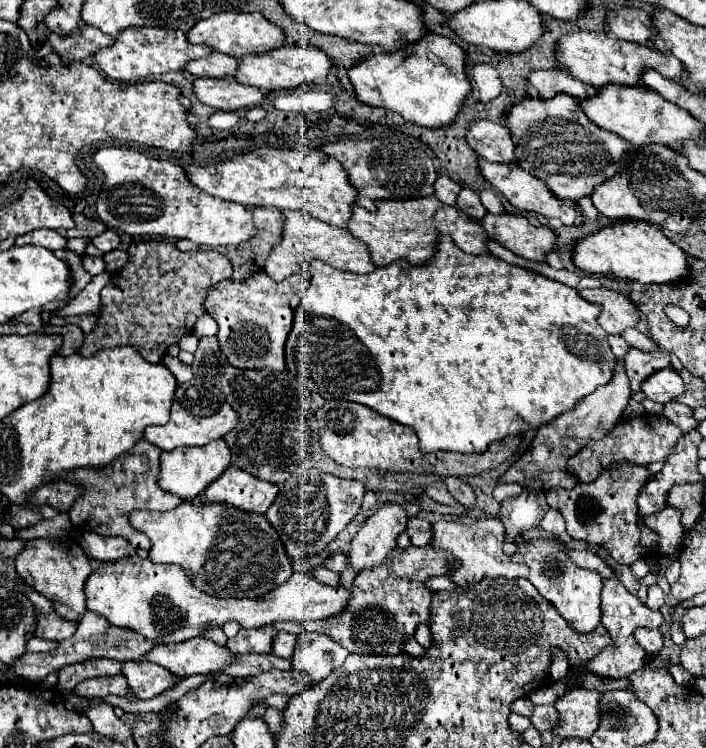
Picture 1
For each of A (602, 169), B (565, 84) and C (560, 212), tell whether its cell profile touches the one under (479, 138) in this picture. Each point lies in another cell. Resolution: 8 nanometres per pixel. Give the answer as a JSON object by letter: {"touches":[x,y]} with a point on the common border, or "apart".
{"A":{"touches":[513,142]},"B":"apart","C":{"touches":[494,161]}}

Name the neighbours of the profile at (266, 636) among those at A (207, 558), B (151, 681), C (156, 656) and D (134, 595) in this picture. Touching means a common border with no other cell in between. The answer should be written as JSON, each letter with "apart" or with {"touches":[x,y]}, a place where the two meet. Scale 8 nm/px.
{"A":"apart","B":"apart","C":{"touches":[230,649]},"D":{"touches":[256,627]}}

